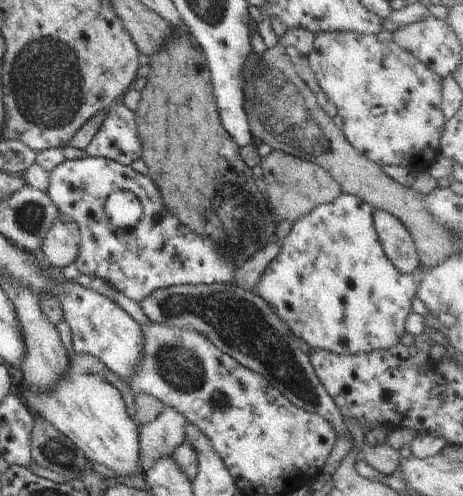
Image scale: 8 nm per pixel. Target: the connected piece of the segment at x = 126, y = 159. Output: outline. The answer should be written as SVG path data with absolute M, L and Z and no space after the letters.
M118 99L106 112L107 118L85 149L89 157L103 157L130 166L141 158L141 141L135 114Z

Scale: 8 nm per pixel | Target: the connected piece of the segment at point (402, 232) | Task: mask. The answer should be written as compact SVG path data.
M376 209L373 222L382 251L396 270L401 274L410 275L420 268L412 238L399 219Z

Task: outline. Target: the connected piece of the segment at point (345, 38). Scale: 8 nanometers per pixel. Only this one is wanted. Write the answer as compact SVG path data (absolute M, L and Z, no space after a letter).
M319 33L315 36L313 50L306 56L309 61L311 72L316 78L319 88L328 96L328 99L336 106L338 115L342 117L341 130L345 138L350 142L350 145L362 153L367 159L380 167L397 165L411 170L412 164L418 162L434 163L437 156L441 153L439 150L439 143L441 135L444 133L444 126L446 120L443 118L441 108L441 91L442 80L434 73L428 66L419 62L408 50L401 50L393 41L378 42L374 35L362 35L359 33Z

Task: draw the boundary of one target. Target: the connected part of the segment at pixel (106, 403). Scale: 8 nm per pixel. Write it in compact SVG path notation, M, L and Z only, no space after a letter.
M69 366L54 389L46 393L38 393L24 384L26 391L23 395L28 404L32 406L32 410L38 412L41 418L44 418L59 432L62 432L86 456L88 462L97 462L105 466L110 472L114 473L114 477L118 478L130 478L137 474L143 474L139 462L139 424L128 416L121 392L106 382L100 375L74 374Z

